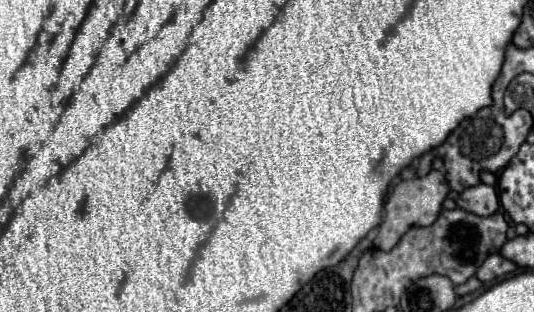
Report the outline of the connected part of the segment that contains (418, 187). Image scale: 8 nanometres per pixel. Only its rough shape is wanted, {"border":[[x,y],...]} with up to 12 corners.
{"border":[[441,171],[397,183],[375,247],[391,251],[409,227],[431,225],[449,185]]}

